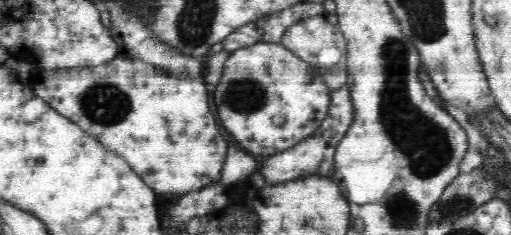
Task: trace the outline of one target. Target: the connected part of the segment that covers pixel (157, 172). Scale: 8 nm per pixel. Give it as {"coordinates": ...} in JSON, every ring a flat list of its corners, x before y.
{"coordinates":[[122,55,97,67,76,71,55,68,53,71,59,71,59,77,55,75,55,79,47,79,35,87,39,97,83,131,95,136,107,149,120,155,158,196,164,193,183,195,218,183,230,140,222,128,217,127,210,90,202,77,175,79,156,66]]}

